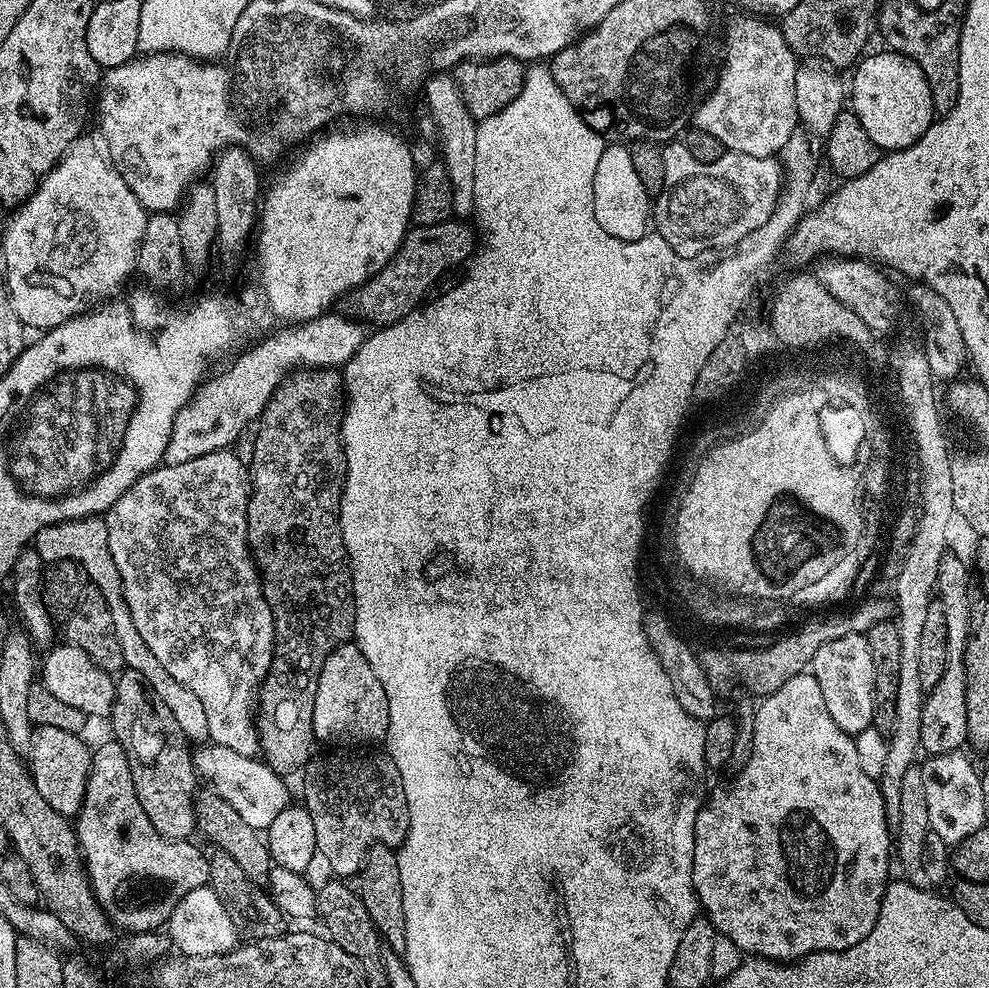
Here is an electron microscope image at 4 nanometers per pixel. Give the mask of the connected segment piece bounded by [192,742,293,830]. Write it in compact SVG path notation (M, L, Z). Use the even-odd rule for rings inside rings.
M204 742L193 751L192 765L197 770L199 779L207 782L249 826L266 830L282 810L286 810L293 803L288 793L288 784L281 773L275 772L263 759L243 756L238 750L230 750L230 746L222 746L211 742Z

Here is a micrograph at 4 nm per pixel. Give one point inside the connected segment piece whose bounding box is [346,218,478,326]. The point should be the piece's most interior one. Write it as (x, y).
(427, 251)

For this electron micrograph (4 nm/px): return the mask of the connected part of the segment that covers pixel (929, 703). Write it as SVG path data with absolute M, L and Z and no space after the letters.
M946 552L938 564L936 579L936 600L946 623L946 669L938 685L929 689L925 697L920 731L921 749L930 756L961 749L967 743L965 650L972 609L969 586L970 576L963 560L952 552Z

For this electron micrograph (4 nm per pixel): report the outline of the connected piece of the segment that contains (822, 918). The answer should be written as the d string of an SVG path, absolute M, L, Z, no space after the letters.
M811 671L799 672L786 686L774 690L774 694L763 697L759 701L754 715L754 734L752 747L743 757L744 765L740 773L732 780L729 788L716 788L712 797L703 801L698 818L694 822L694 890L703 915L707 916L716 927L719 935L730 938L741 953L752 958L775 960L777 962L795 962L815 952L841 952L850 946L858 946L870 930L874 930L880 907L884 901L884 889L889 883L888 855L894 852L894 836L890 831L889 809L880 793L877 781L870 778L862 770L858 762L858 750L855 739L849 733L843 732L830 718L830 710L826 710L826 701L822 699L822 686L812 676Z

